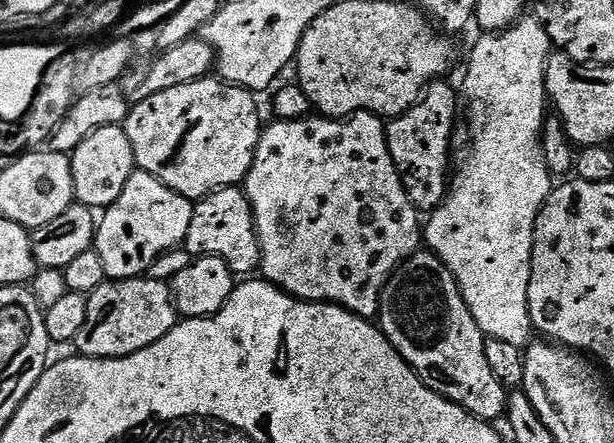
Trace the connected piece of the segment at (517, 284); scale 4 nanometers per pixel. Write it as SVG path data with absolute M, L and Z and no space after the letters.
M522 17L506 31L485 33L480 37L482 39L474 45L473 52L469 55L469 68L465 71L465 91L463 87L463 95L464 98L466 95L475 106L481 107L482 127L478 129L477 136L474 137L473 144L469 147L469 156L466 157L465 164L458 171L456 168L444 201L441 202L436 211L426 218L429 220L424 220L423 243L428 250L441 258L443 265L447 265L447 269L455 277L463 301L467 305L467 309L471 309L471 317L475 317L475 325L479 325L482 333L488 338L507 341L510 345L525 349L528 348L535 335L533 322L529 316L529 286L531 285L531 257L533 256L535 225L537 218L541 216L541 211L545 208L545 202L549 200L549 194L555 186L555 176L548 171L547 162L544 160L544 149L541 147L542 131L547 120L547 113L545 113L545 105L547 107L545 70L555 48L553 42L547 37L547 29L543 29L543 25L535 17Z

